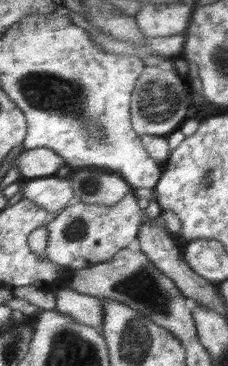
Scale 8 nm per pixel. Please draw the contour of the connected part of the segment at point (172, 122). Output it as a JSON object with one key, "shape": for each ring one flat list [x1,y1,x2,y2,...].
{"shape":[[162,62,157,66,146,67,137,80,130,99,130,119,134,131,139,135,167,137,181,127,185,121,190,105,186,81,181,78,176,68,170,63]]}

